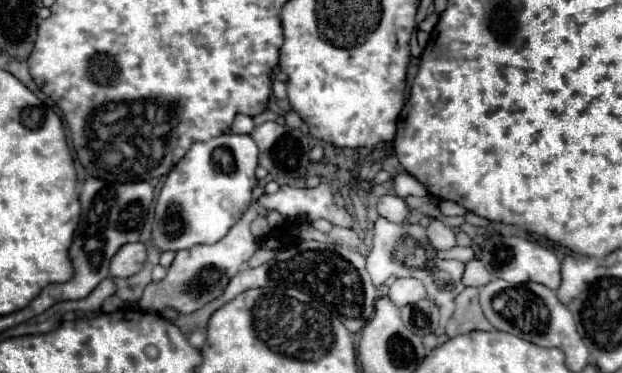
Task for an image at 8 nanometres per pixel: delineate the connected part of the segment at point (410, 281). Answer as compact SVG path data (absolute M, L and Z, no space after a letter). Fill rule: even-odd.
M402 277L402 279L396 279L392 285L390 285L390 291L388 291L388 297L404 307L408 303L418 303L420 299L426 297L426 289L422 285L422 281L414 279L414 277Z

